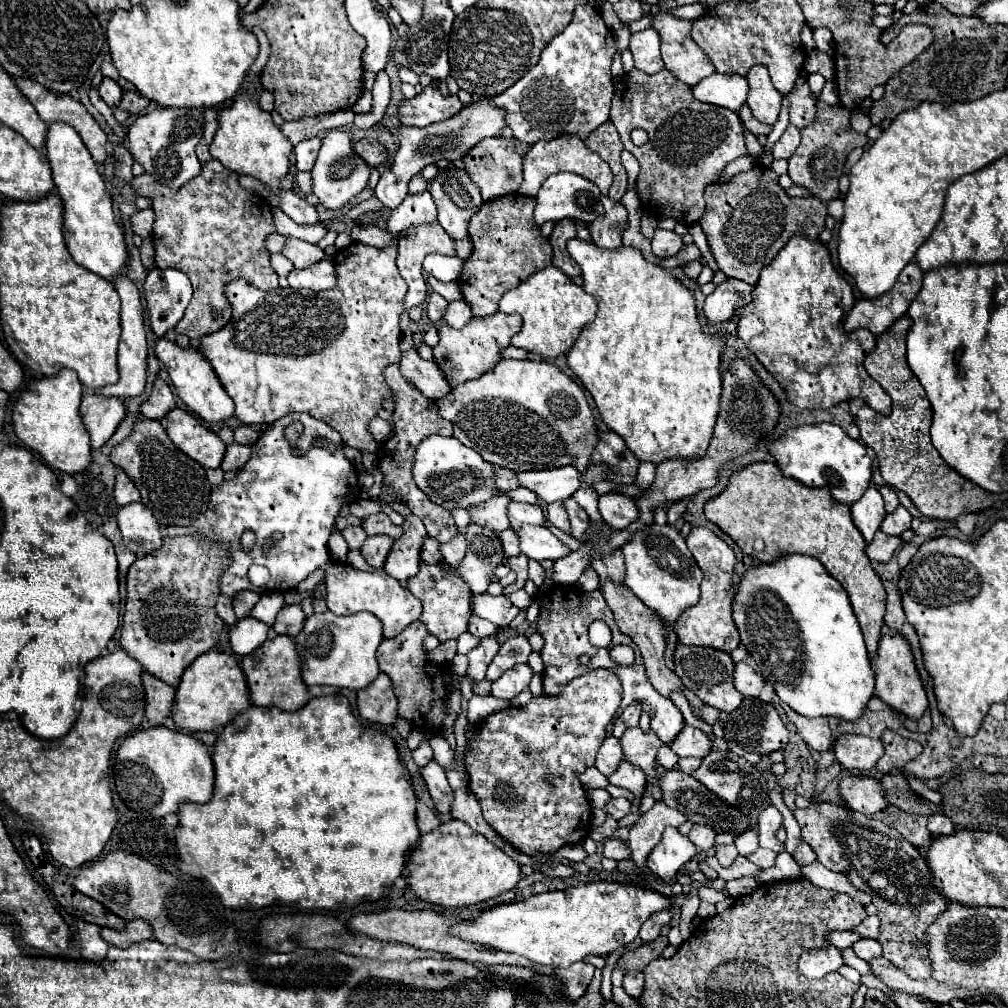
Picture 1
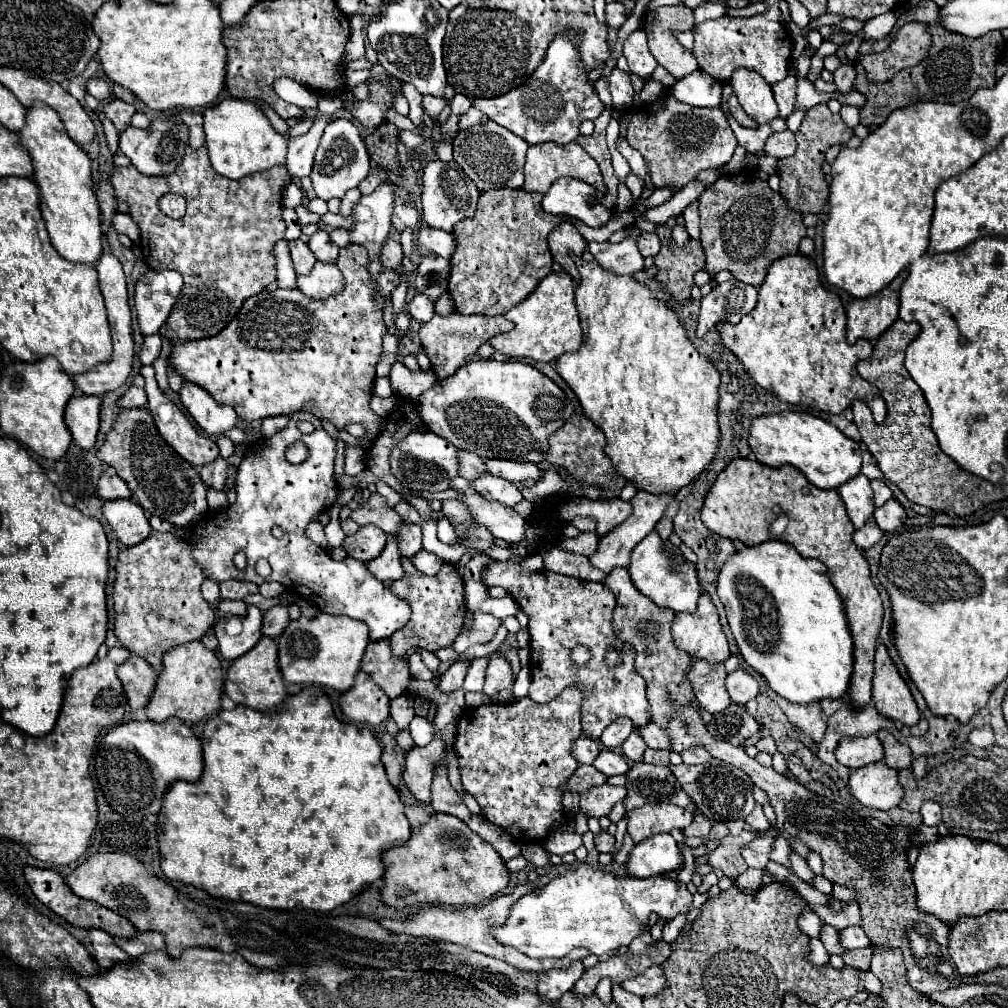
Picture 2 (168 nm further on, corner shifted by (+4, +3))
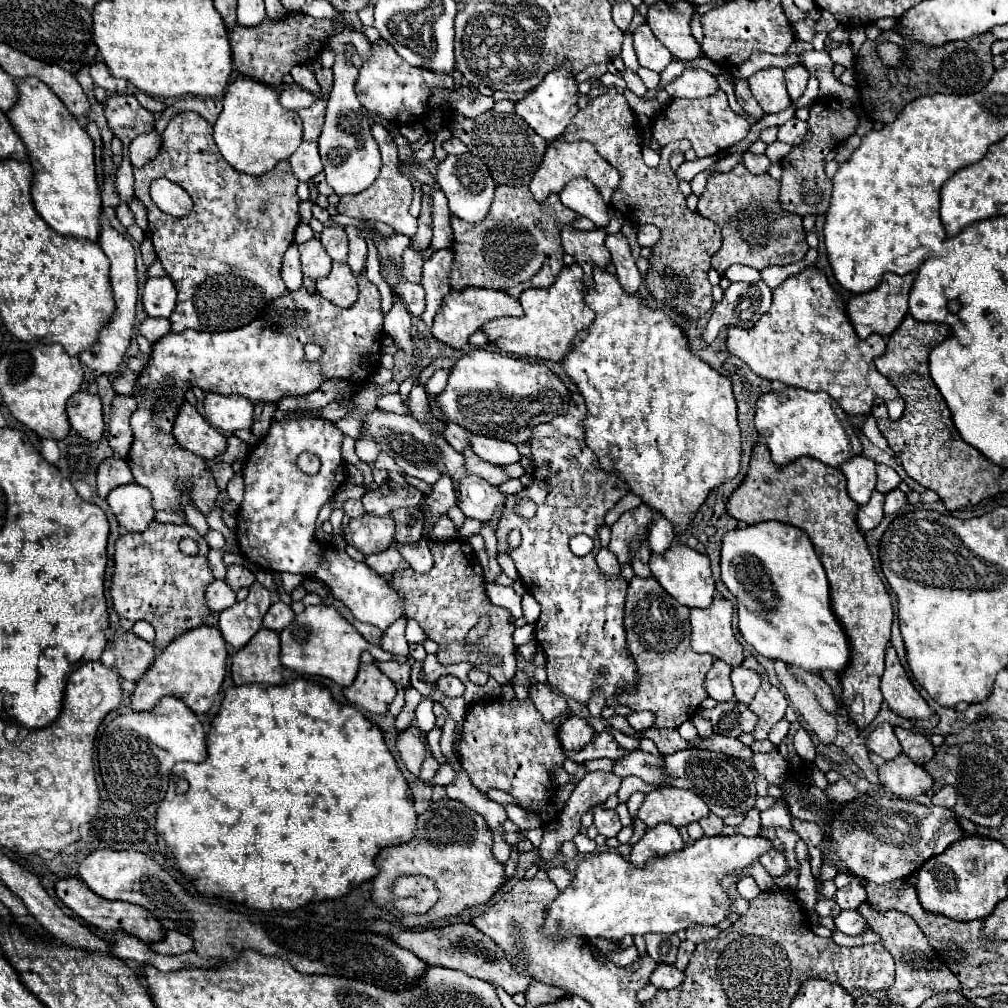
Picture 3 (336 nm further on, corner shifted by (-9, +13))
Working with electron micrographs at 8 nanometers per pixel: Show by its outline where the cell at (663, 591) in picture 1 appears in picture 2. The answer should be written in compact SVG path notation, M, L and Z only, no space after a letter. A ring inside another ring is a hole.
M657 531L649 533L639 545L633 547L631 553L631 565L629 575L633 585L651 601L655 601L659 607L669 607L673 611L695 611L697 599L701 595L699 581L697 581L697 569L695 563L687 561L683 553L677 547L677 563L675 563L675 545L661 539Z

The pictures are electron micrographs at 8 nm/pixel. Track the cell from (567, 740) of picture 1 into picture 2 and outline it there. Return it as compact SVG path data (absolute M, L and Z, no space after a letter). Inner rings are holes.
M569 685L549 703L533 703L529 697L513 703L489 703L475 709L465 709L459 719L459 731L455 739L455 753L459 759L459 771L463 787L481 805L483 815L497 827L505 829L521 843L541 843L563 817L563 793L567 781L579 767L571 755L573 741L583 735L581 731L581 707L587 689L583 685Z

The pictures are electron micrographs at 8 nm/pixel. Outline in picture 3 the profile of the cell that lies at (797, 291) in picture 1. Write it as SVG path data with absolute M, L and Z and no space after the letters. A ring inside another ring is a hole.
M806 267L800 275L788 277L782 285L774 289L774 299L772 307L762 319L748 331L740 327L730 327L728 329L728 351L730 355L738 357L744 361L756 375L770 379L770 381L780 381L790 387L800 387L808 391L826 391L838 405L848 413L848 415L868 415L872 411L874 399L882 399L888 407L890 419L898 421L904 413L904 401L898 395L898 391L886 381L884 375L880 375L874 367L874 359L884 355L886 351L886 341L884 337L868 337L860 339L854 331L854 327L848 321L846 315L846 305L842 297L830 287L826 275L816 269L816 267Z

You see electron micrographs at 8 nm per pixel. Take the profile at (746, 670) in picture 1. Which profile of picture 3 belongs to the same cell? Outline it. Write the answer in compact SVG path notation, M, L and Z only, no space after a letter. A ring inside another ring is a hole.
M734 667L732 669L732 685L734 685L734 699L738 703L750 705L754 699L758 687L762 683L762 677L756 675L756 671L744 669L744 667Z

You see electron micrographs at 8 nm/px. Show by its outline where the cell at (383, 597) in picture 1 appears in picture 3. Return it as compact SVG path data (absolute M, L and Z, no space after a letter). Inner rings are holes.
M290 417L272 423L264 441L250 451L242 473L246 491L238 515L240 551L252 563L268 571L300 573L324 581L330 593L344 603L358 621L376 625L384 631L404 615L402 597L396 595L390 583L376 575L366 563L356 563L346 553L332 553L330 547L314 539L314 523L322 505L332 499L346 481L340 443L342 431L336 429L332 421ZM304 451L320 457L322 467L318 475L310 477L296 467L296 457Z

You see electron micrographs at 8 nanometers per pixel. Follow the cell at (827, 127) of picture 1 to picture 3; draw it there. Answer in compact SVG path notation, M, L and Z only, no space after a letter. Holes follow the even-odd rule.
M816 99L810 107L810 119L808 119L812 137L810 141L794 147L782 161L782 179L780 179L780 205L786 213L794 213L800 217L806 215L822 215L828 211L830 195L832 195L832 181L826 177L822 161L826 153L842 145L858 125L858 117L852 109L844 109L836 99Z

